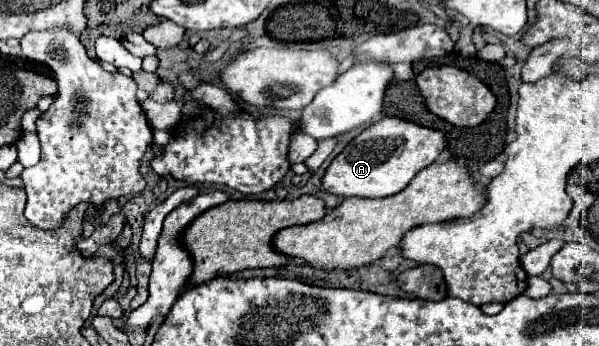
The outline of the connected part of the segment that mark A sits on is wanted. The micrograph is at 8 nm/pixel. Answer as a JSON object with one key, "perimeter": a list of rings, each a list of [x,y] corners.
{"perimeter":[[[385,117],[363,129],[327,167],[323,189],[339,197],[389,197],[409,185],[409,181],[445,149],[441,131],[421,127],[399,117]]]}

